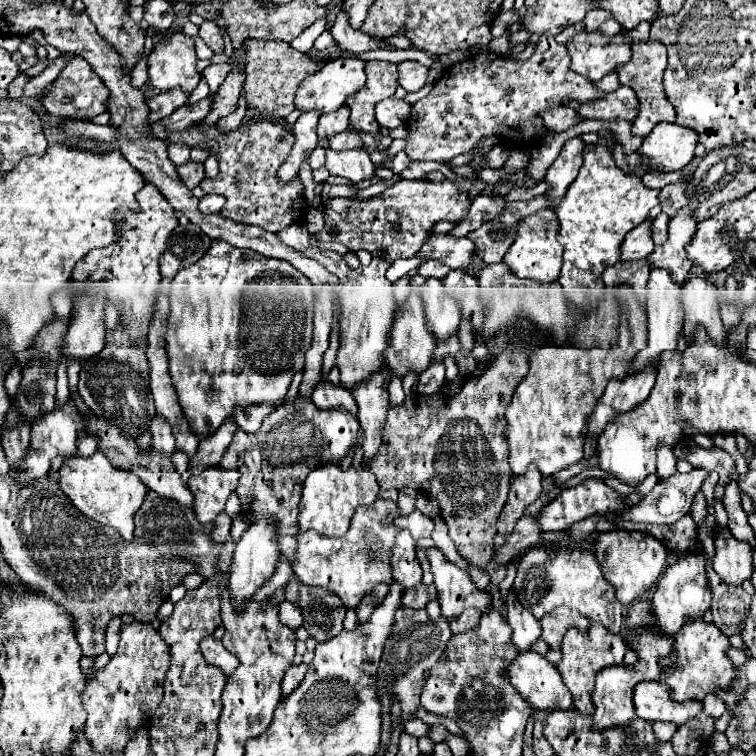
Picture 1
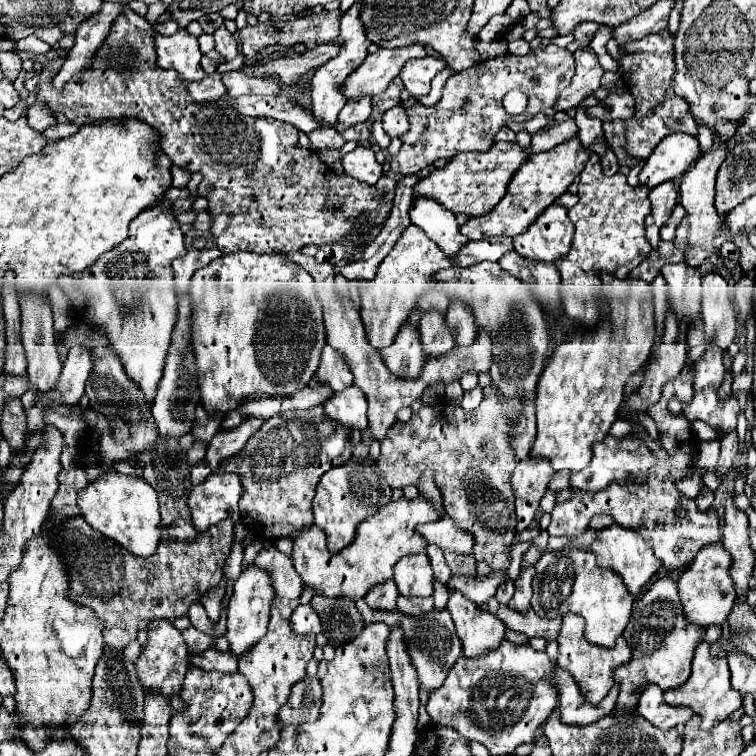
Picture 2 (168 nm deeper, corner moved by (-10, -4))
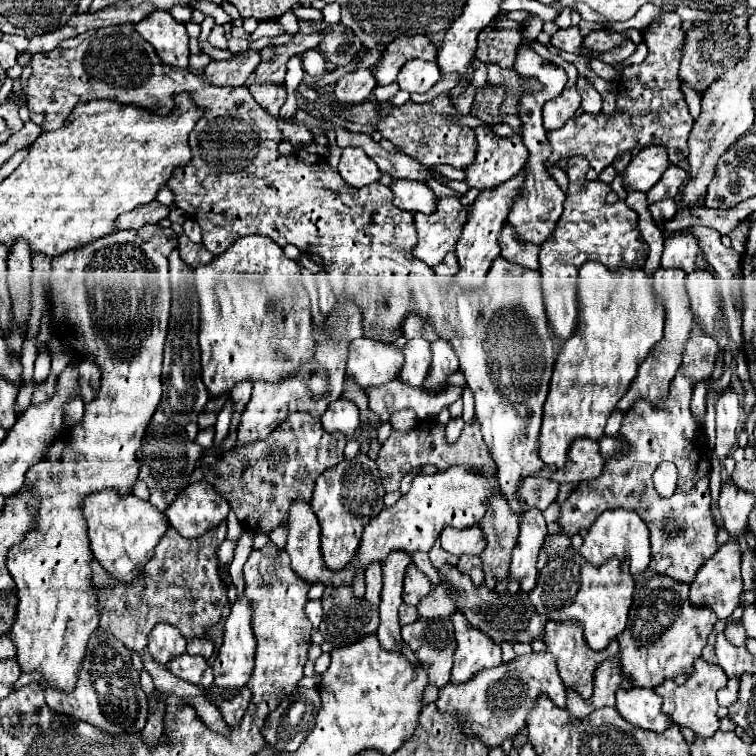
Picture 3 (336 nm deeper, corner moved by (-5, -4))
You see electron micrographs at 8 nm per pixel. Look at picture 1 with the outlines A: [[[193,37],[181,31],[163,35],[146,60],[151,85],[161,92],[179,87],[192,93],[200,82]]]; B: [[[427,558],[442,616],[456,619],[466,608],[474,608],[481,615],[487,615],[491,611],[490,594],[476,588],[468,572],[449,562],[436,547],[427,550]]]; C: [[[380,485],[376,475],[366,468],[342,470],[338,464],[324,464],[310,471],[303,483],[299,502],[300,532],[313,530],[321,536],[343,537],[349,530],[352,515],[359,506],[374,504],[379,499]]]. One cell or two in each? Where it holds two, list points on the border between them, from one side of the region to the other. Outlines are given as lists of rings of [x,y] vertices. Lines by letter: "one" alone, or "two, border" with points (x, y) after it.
A: one
B: one
C: one

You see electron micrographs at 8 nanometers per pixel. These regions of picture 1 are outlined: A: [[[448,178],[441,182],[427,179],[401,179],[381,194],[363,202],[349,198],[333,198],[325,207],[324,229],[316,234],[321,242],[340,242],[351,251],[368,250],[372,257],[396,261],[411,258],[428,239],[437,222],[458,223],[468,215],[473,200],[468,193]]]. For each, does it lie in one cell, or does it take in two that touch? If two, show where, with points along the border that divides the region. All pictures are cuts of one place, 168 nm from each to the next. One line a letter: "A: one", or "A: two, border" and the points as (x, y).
A: one

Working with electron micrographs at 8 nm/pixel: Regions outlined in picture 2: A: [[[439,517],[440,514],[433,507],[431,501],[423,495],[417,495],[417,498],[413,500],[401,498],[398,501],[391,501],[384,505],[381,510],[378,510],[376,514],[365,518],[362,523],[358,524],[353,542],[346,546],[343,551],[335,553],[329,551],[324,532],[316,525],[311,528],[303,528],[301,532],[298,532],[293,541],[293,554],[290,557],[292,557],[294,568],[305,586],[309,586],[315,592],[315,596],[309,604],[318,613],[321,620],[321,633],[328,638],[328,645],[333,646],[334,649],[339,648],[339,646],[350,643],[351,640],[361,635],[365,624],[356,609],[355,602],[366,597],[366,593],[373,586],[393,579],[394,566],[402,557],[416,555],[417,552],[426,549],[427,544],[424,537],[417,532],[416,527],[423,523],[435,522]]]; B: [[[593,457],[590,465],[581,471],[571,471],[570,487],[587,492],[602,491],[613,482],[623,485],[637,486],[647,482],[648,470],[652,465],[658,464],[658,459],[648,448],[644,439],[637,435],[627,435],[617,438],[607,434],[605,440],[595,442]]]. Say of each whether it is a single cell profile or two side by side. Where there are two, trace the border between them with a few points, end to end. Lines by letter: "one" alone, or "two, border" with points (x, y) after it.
A: two, border (315, 595), (344, 596), (354, 603)
B: one

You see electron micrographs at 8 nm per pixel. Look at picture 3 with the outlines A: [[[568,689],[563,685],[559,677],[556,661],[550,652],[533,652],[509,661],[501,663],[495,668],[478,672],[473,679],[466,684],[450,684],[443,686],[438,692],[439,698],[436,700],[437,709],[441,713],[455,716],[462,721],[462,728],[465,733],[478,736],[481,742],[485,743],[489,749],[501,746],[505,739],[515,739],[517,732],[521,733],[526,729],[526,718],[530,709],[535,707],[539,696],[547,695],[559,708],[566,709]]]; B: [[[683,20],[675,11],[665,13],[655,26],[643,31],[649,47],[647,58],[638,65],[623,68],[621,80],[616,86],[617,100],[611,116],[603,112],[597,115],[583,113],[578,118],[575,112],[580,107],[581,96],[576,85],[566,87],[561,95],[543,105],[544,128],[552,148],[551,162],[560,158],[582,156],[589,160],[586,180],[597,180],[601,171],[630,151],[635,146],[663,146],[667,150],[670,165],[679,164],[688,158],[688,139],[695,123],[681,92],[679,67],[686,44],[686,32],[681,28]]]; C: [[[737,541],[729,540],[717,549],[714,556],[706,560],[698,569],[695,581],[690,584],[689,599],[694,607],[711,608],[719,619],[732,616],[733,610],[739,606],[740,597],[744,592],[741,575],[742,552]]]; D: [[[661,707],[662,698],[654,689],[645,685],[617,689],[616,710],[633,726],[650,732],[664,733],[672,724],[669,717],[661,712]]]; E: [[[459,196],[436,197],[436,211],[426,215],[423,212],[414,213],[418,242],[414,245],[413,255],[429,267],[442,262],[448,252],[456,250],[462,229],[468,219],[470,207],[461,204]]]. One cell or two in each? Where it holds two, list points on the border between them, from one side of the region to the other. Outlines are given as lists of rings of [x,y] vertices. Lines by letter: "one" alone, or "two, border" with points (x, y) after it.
A: one
B: two, border (574, 117), (571, 117), (560, 127), (547, 132)
C: one
D: one
E: one

